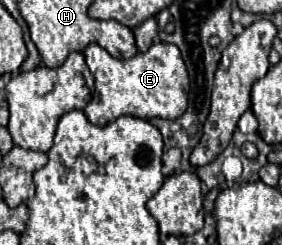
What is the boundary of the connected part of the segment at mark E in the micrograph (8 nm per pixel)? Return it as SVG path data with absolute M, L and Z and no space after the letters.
M156 42L148 52L136 54L130 60L112 58L98 44L88 44L84 50L86 64L96 80L92 100L84 108L86 118L96 126L106 126L120 116L136 118L168 118L176 120L188 108L190 80L182 56L174 44Z

